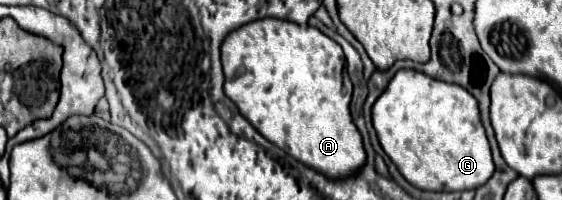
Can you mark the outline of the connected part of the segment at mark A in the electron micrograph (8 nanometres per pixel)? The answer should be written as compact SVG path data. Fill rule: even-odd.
M280 18L254 20L226 36L222 44L222 68L226 76L224 94L266 140L332 180L350 178L364 168L366 150L350 116L350 92L344 90L344 54L342 48L318 28Z

